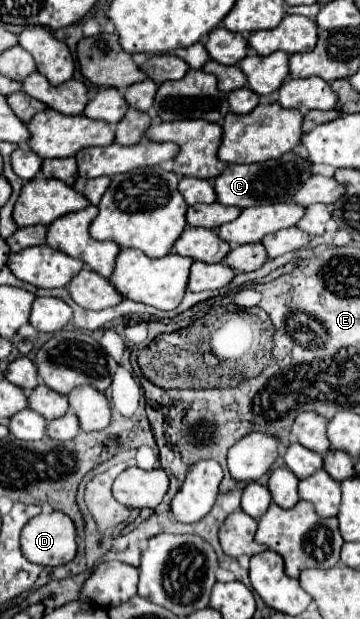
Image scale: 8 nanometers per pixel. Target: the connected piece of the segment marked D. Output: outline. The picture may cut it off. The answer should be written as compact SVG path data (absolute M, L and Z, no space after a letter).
M61 511L33 517L21 531L23 555L37 563L59 567L77 555L77 531L69 515Z

